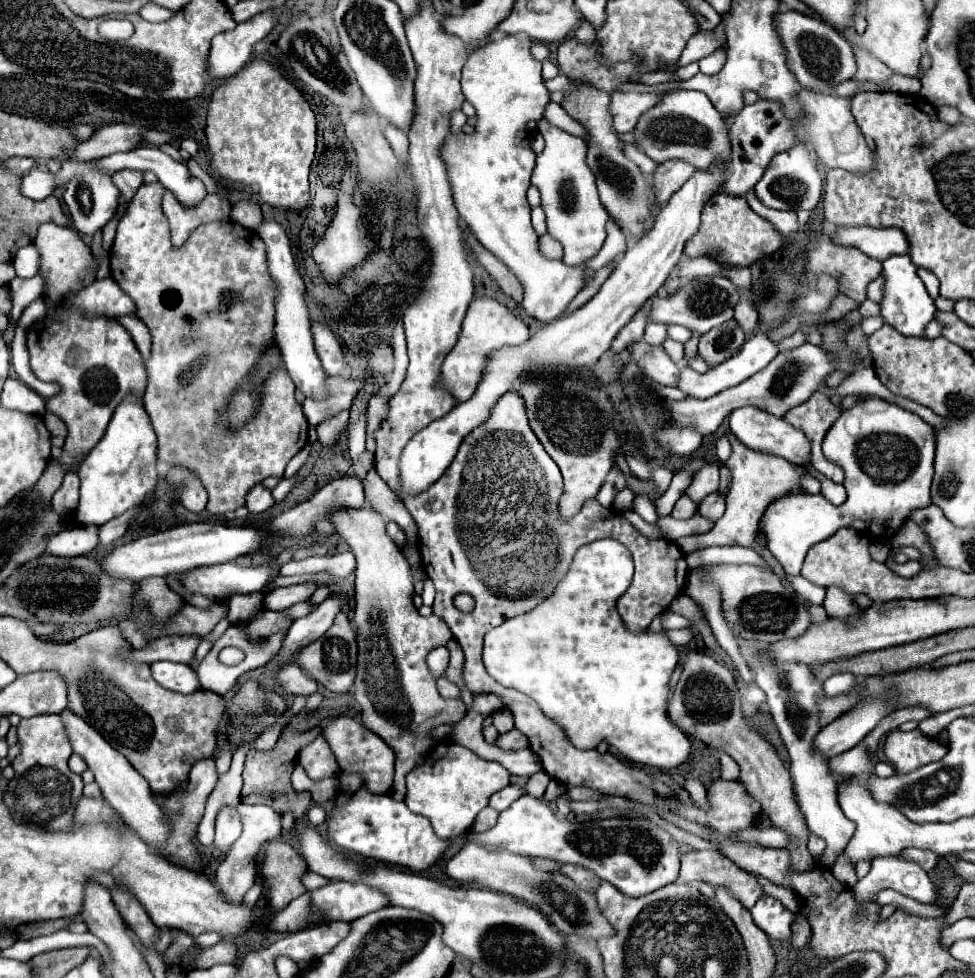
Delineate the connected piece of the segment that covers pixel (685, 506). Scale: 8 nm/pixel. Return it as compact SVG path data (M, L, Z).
M681 495L681 499L675 503L675 509L673 509L673 517L675 519L689 519L689 517L693 517L693 513L695 513L695 503L687 497L687 495Z

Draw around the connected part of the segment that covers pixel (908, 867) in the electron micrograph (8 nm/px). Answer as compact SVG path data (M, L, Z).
M899 855L873 859L869 875L859 879L851 891L857 903L869 905L875 903L877 893L883 889L895 889L921 903L931 903L937 891L929 875L917 863L899 859Z

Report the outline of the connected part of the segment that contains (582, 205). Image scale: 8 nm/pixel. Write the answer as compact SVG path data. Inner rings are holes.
M547 119L537 123L537 131L545 139L545 149L537 155L537 167L531 177L531 185L541 191L541 207L547 215L547 231L553 239L563 245L565 265L583 265L587 259L599 253L607 237L605 223L609 213L601 207L595 175L585 163L587 143L581 137L569 135L567 131L551 125Z

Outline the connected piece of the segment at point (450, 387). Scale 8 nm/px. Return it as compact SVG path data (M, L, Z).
M473 297L467 317L463 321L463 331L457 341L457 345L449 351L441 365L441 387L447 387L447 391L461 403L469 399L479 385L481 379L481 367L485 367L487 353L503 347L503 345L521 345L523 341L529 339L529 329L527 325L515 317L505 305L491 297Z

